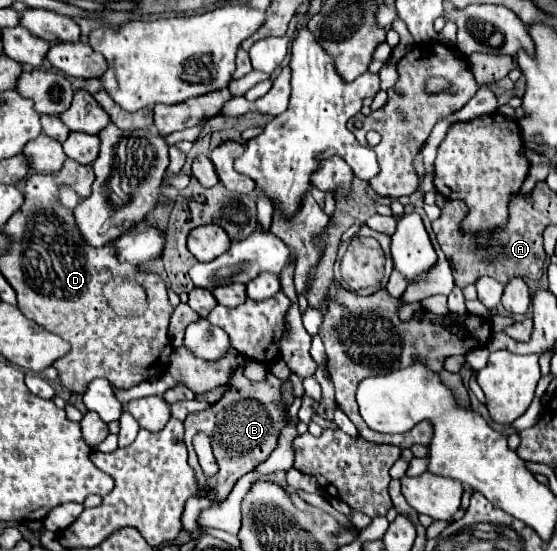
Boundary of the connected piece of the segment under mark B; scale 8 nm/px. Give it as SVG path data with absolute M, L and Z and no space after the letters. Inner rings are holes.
M244 360L232 372L230 386L226 386L224 396L218 402L214 402L210 406L210 410L202 410L198 414L190 414L184 420L184 426L186 426L186 438L184 438L184 442L186 442L188 452L190 452L190 466L194 470L196 482L202 488L202 494L192 496L186 502L186 508L184 508L184 514L182 514L182 524L184 524L184 530L188 534L202 532L202 526L198 524L198 516L204 510L208 510L212 506L218 506L222 500L226 500L226 496L232 492L236 480L240 476L248 474L250 470L254 470L258 464L262 464L274 452L274 448L278 446L280 432L290 424L288 408L286 408L284 398L282 398L282 386L284 386L284 382L280 378L276 378L272 372L268 372L266 380L252 382L252 380L248 380L244 376L246 364L248 364L248 360ZM198 432L208 434L210 440L212 440L214 458L216 458L216 462L220 466L220 470L218 470L218 474L214 478L206 478L202 474L200 464L198 464L198 456L194 452L194 446L192 446L192 438Z

